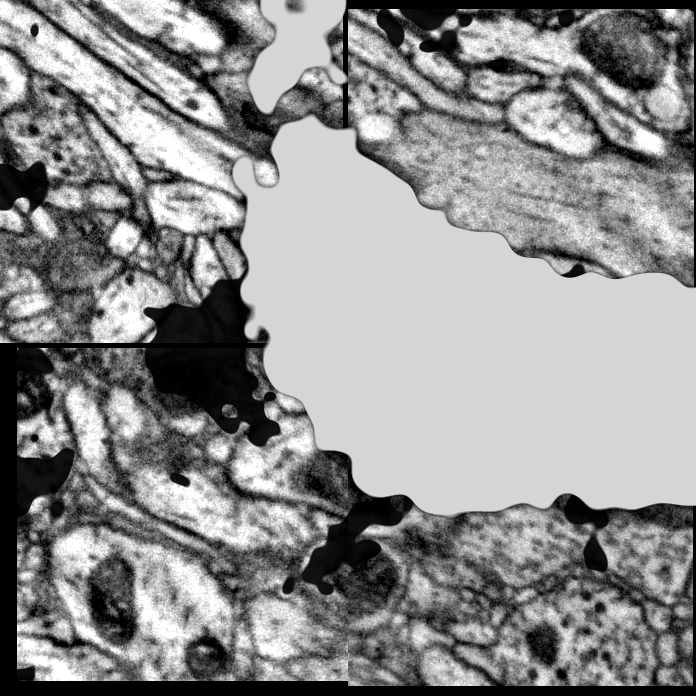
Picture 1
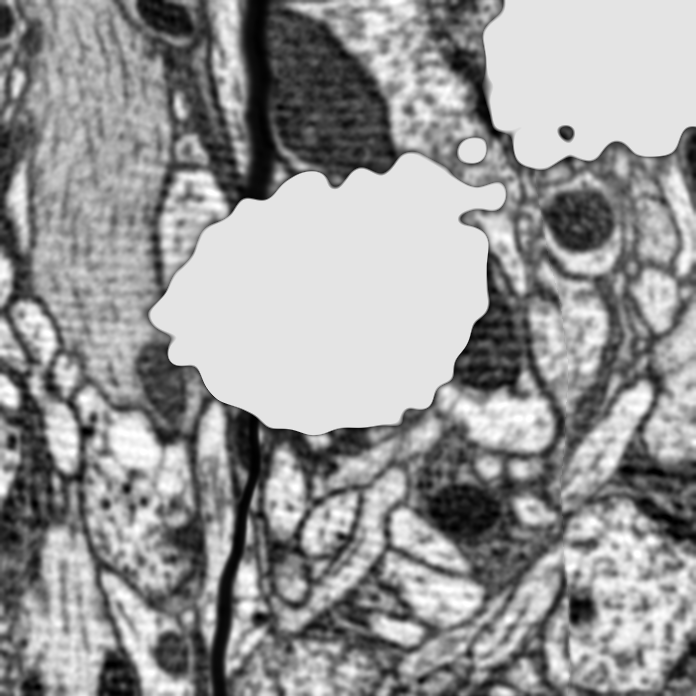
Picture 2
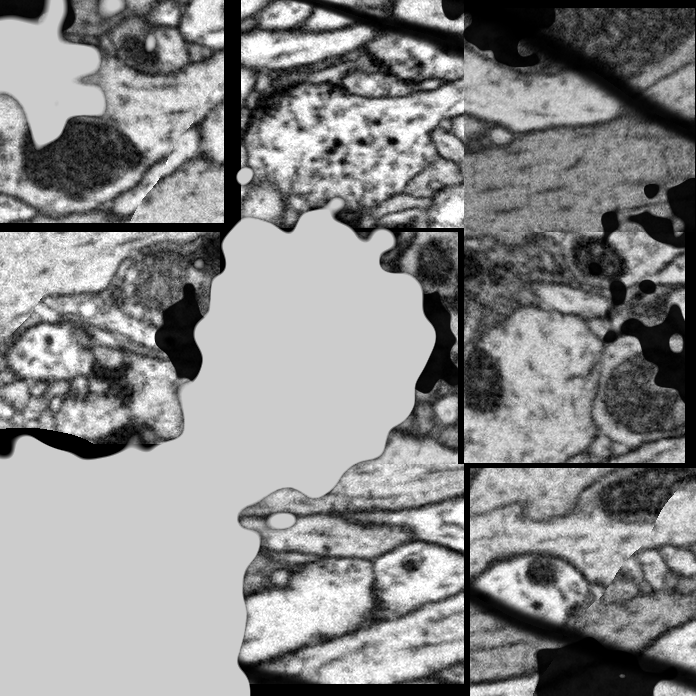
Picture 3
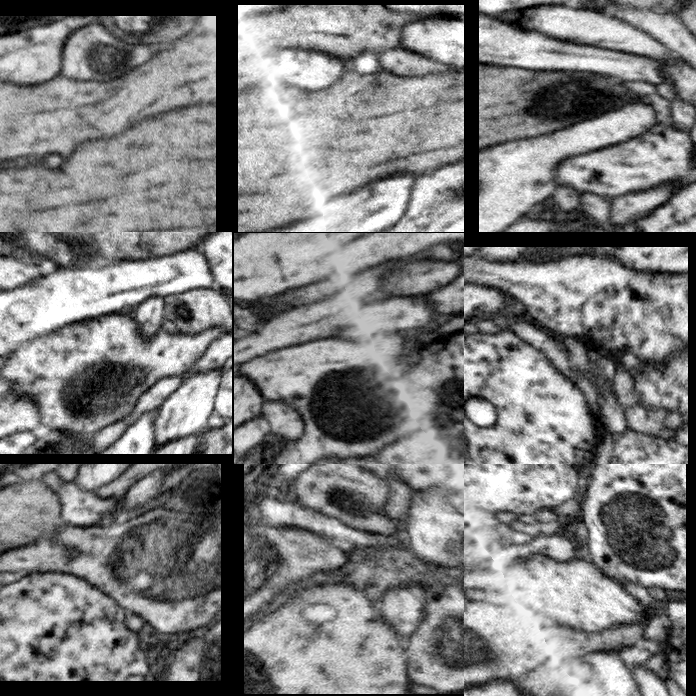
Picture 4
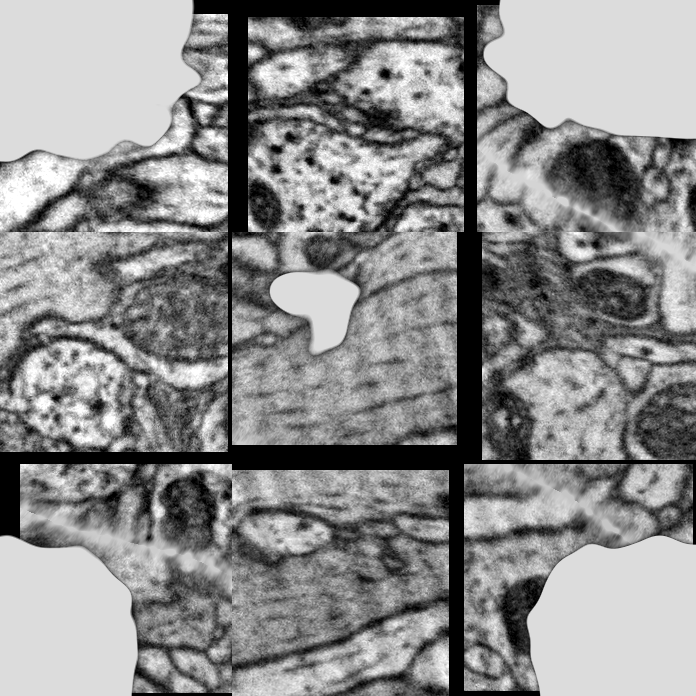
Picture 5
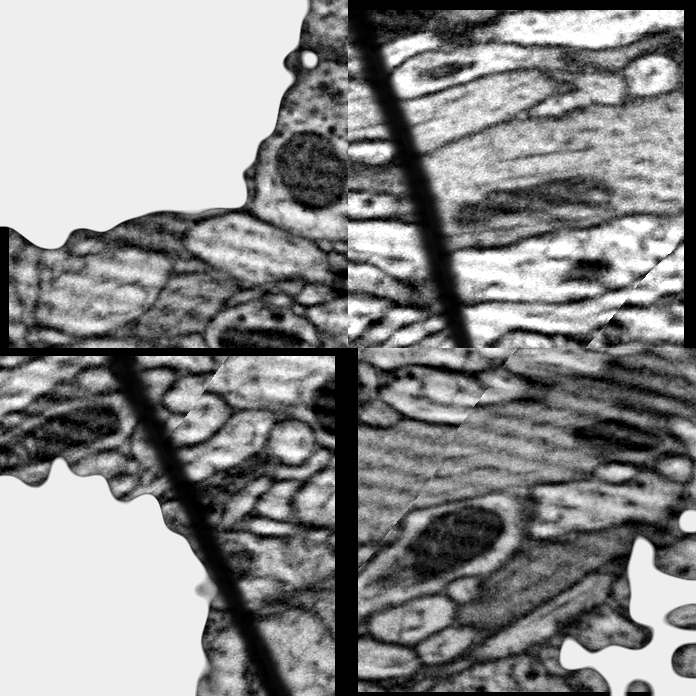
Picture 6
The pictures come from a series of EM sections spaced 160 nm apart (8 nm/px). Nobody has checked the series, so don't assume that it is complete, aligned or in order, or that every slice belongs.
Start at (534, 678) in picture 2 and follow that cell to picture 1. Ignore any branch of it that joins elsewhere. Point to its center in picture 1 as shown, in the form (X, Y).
(41, 330)

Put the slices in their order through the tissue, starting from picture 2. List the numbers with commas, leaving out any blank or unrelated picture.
2, 1, 6, 4, 5, 3

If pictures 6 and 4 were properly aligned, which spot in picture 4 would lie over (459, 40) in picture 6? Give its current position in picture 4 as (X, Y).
(134, 21)

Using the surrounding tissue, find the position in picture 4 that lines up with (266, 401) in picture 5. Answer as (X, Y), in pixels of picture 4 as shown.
(62, 231)

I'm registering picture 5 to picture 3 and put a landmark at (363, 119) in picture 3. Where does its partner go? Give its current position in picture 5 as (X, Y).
(346, 163)

